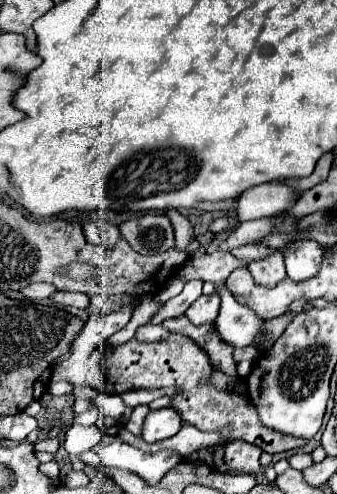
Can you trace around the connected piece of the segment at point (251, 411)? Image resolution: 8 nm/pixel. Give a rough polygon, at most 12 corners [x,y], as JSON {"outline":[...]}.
{"outline":[[186,336],[106,346],[114,394],[180,388],[172,408],[222,444],[268,454],[306,440],[268,430],[250,400],[218,390]]}

